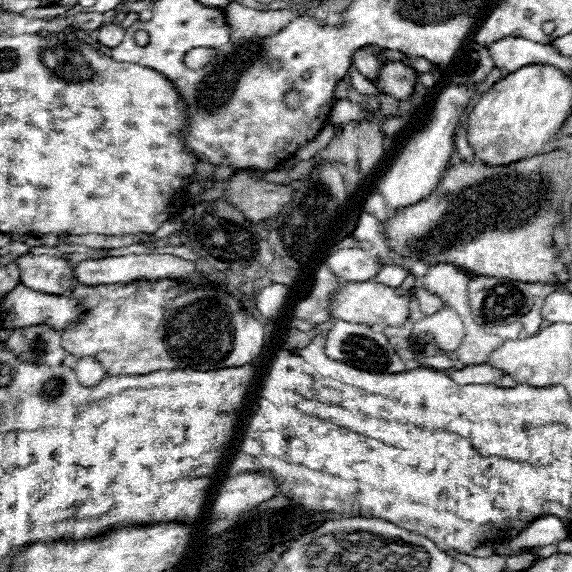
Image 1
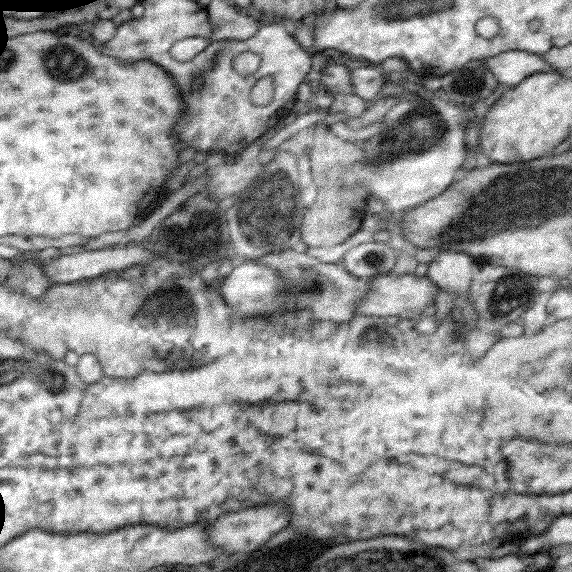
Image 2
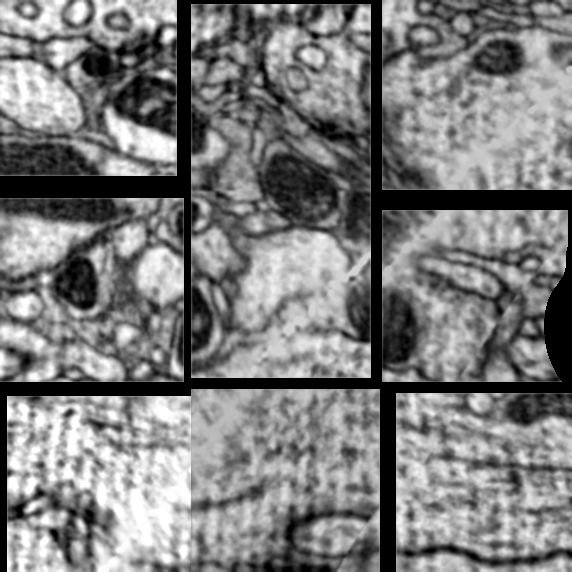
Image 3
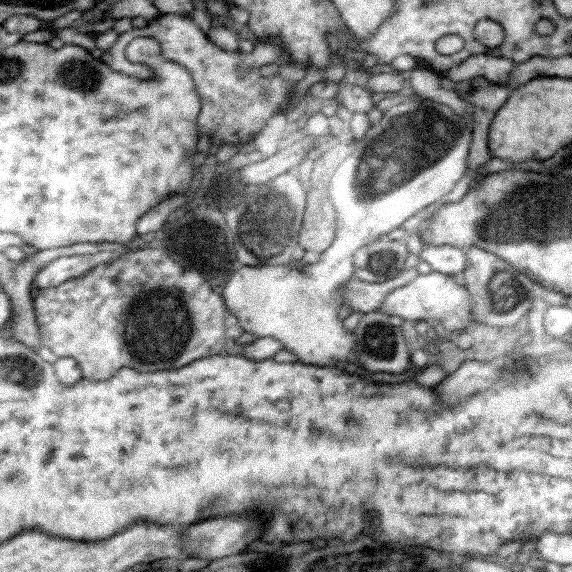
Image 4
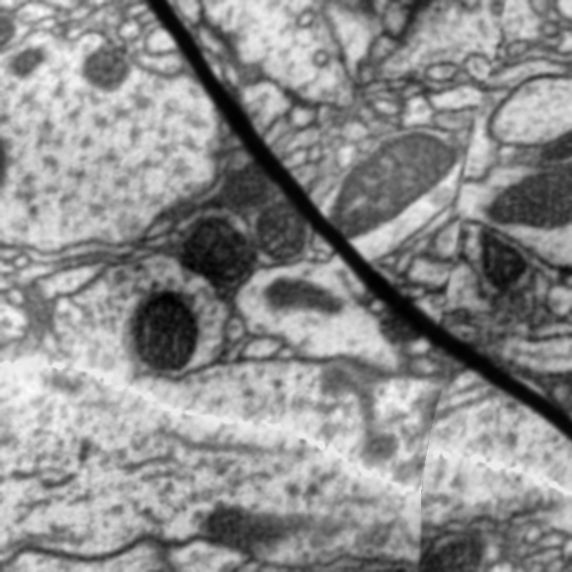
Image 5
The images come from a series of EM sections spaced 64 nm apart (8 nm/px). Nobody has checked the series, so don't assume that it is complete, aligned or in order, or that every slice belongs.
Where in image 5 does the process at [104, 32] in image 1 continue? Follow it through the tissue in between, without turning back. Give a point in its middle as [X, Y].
[132, 29]

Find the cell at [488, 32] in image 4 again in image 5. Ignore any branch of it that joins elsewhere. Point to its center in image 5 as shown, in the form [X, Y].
[477, 67]

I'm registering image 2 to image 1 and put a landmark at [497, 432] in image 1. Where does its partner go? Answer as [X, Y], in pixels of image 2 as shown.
[517, 430]

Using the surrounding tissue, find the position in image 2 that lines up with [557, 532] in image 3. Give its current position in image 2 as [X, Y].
[37, 511]

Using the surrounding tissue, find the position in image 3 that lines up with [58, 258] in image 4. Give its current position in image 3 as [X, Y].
[485, 268]

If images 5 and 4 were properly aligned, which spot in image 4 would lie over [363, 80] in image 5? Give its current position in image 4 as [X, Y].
[376, 59]

